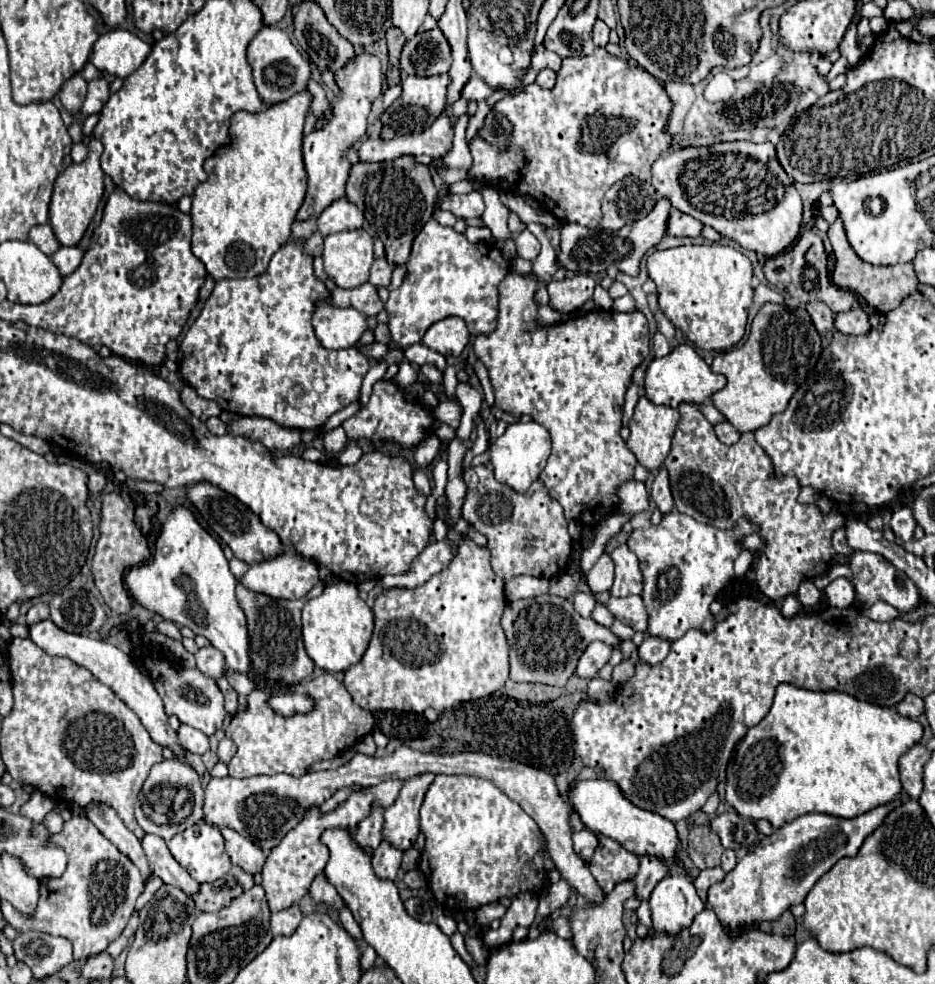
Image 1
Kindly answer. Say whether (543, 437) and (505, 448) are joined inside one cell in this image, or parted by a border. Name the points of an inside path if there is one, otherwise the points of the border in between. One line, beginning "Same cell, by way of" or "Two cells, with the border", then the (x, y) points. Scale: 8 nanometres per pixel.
Same cell, by way of (507, 458)

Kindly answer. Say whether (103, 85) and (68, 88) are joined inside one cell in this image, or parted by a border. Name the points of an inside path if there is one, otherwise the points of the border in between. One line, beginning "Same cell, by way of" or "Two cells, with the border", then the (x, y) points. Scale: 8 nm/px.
Two cells, with the border (80, 115), (80, 109), (82, 108), (82, 105), (84, 104), (87, 95), (87, 82)

